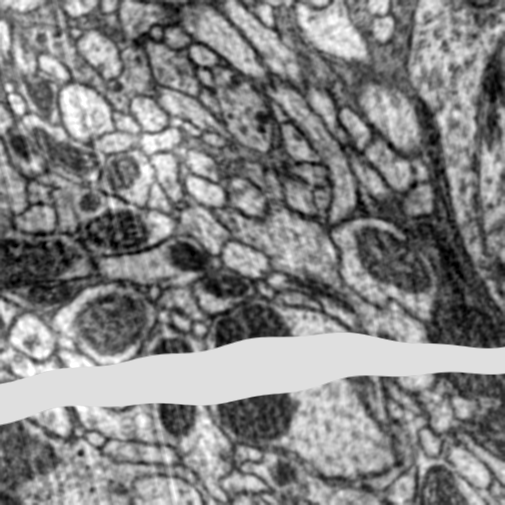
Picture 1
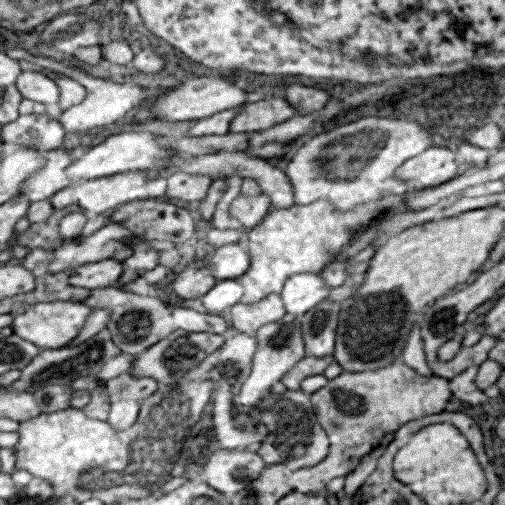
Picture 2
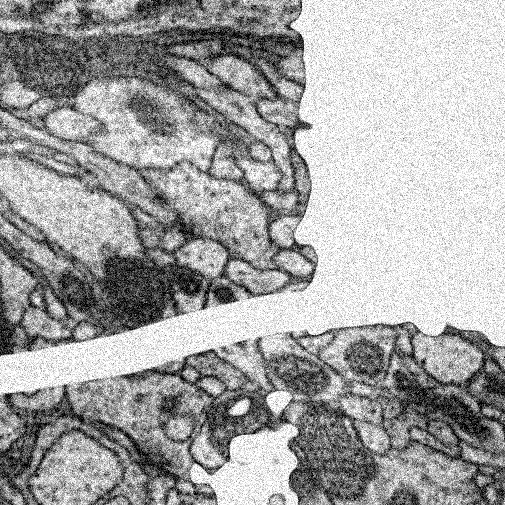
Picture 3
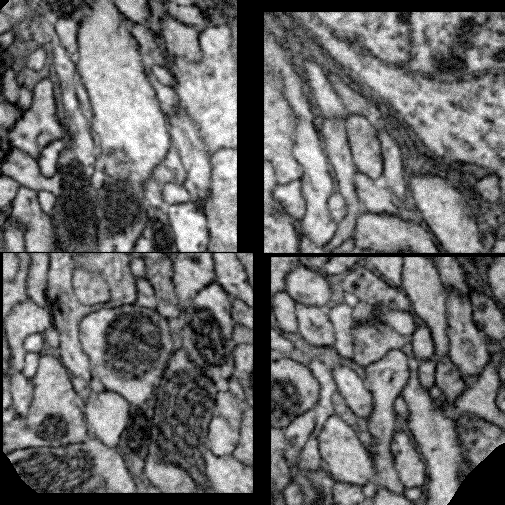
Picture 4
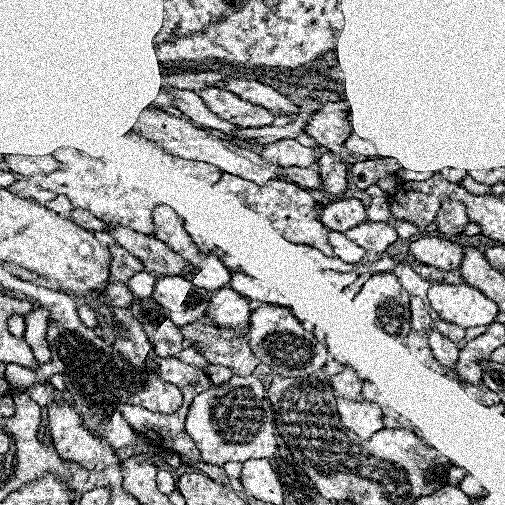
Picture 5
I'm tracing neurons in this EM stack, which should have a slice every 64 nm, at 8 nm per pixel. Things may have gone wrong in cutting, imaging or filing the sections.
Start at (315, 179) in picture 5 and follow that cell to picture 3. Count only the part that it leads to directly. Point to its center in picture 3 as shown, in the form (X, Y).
(285, 202)

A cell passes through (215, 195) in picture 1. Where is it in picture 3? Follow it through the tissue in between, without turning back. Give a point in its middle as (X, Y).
(289, 260)

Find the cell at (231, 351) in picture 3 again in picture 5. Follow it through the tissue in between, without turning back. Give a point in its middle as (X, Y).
(231, 312)

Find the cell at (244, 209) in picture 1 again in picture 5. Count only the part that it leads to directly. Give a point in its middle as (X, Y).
(342, 216)

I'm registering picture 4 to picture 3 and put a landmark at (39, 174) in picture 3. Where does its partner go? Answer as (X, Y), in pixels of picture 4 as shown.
(128, 67)

